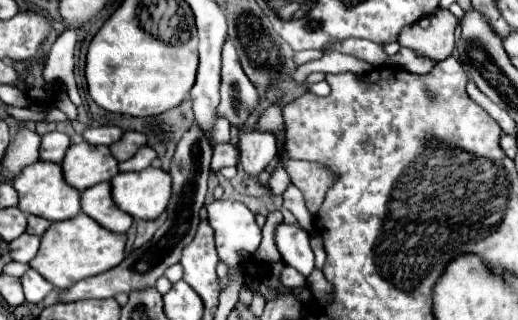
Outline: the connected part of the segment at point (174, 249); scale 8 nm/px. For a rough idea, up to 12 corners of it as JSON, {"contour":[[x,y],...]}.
{"contour":[[192,126],[170,164],[174,196],[154,238],[60,302],[154,288],[192,242],[212,144]]}

